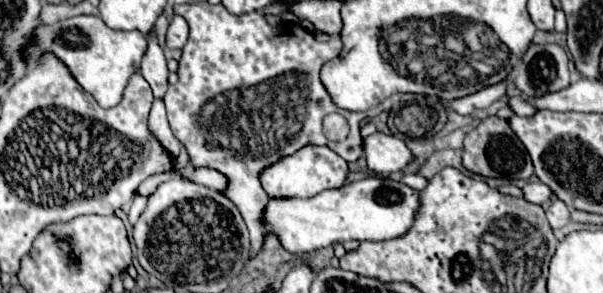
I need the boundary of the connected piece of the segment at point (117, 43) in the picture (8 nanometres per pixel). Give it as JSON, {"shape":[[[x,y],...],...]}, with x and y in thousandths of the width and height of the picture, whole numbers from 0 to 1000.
{"shape":[[[123,55],[86,89],[70,82],[60,102],[53,150],[43,164],[43,191],[50,205],[60,205],[70,171],[93,177],[93,191],[106,205],[133,294],[149,314],[169,369],[186,369],[199,355],[216,259],[232,239],[232,205],[242,184],[242,164],[245,137],[229,102],[186,102],[163,55]]]}

